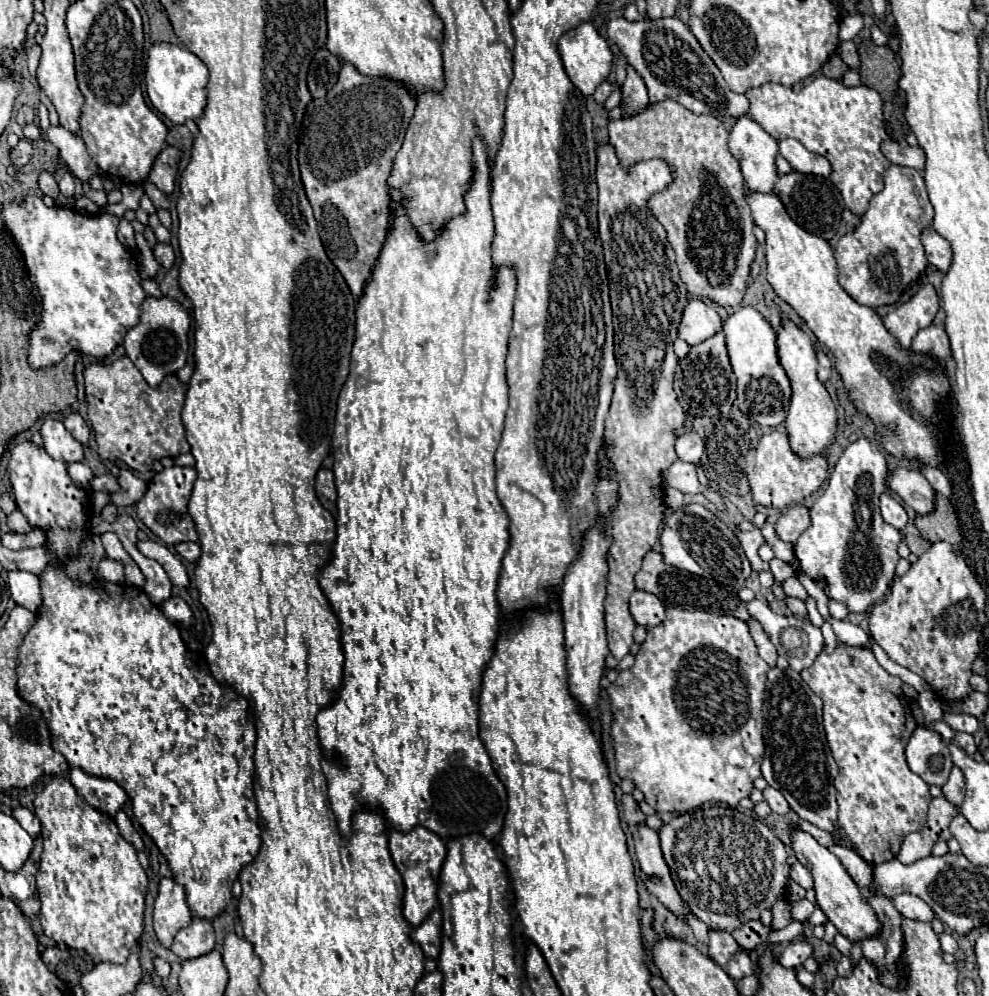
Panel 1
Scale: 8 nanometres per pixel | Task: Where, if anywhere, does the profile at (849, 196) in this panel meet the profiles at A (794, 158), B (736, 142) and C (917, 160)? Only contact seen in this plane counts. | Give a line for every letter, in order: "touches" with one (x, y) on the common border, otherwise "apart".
A: touches (809, 151)
B: touches (762, 127)
C: touches (883, 152)

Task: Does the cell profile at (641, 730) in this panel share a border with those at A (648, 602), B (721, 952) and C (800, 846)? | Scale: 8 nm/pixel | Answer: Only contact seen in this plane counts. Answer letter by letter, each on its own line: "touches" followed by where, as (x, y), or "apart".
A: touches (661, 622)
B: apart
C: apart

